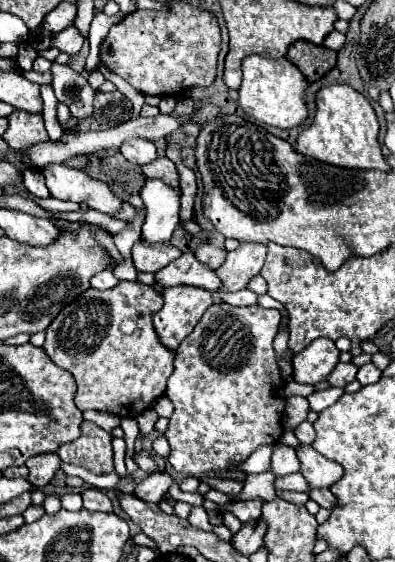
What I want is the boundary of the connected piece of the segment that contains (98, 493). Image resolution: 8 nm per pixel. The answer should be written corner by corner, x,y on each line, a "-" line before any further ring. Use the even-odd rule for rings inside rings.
86,488
86,490
82,490
82,500
84,500
84,508
88,508
88,510
112,512
110,498
102,490
98,490
98,488

